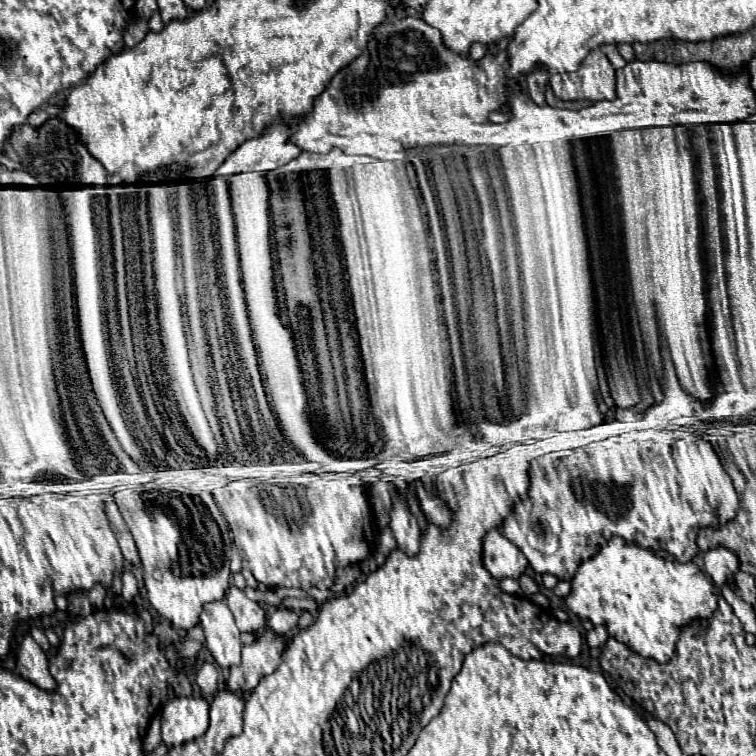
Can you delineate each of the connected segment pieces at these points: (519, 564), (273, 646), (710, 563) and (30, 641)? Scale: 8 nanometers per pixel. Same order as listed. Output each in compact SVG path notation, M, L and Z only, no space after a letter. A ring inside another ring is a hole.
M498 528L484 536L482 564L494 578L520 578L528 560L510 540L506 540Z
M262 630L256 642L242 648L242 664L230 668L228 688L236 694L254 690L264 670L276 670L282 650L282 638L276 638L272 632Z
M716 546L704 552L704 572L712 578L712 582L718 588L730 586L734 592L738 592L736 584L732 582L732 574L736 574L738 570L740 570L740 560L732 550L724 546Z
M28 634L24 636L18 656L16 656L16 674L26 678L28 682L52 690L56 686L54 678L48 672L48 656L46 652L34 642L34 638Z

